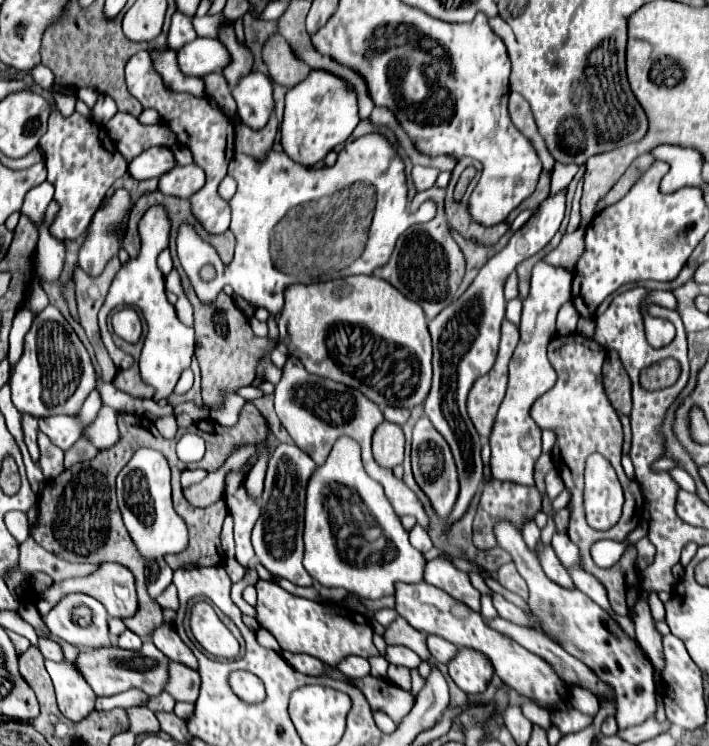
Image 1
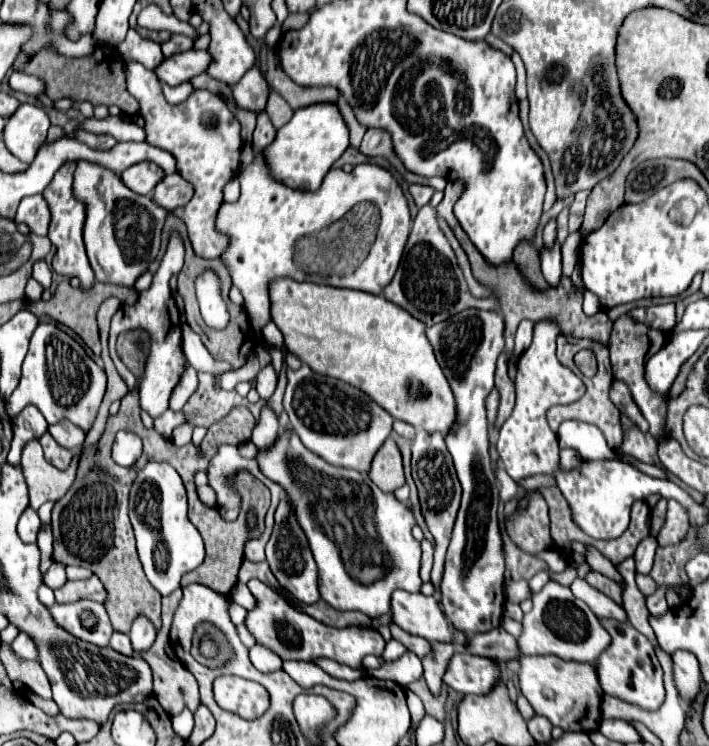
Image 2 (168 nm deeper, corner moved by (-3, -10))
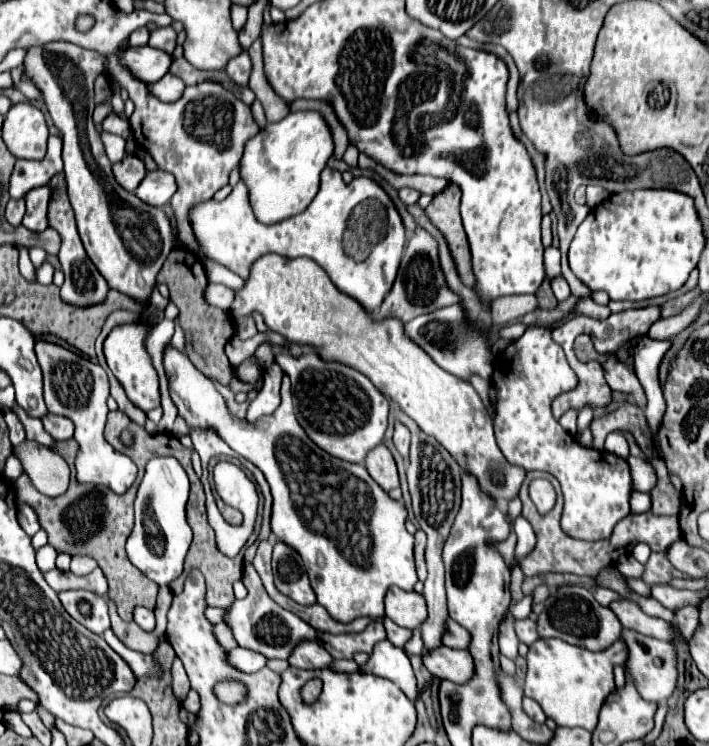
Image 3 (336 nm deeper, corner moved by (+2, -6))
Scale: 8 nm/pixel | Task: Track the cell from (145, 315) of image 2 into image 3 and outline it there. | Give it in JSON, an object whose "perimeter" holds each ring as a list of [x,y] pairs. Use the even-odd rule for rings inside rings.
{"perimeter":[[[123,324],[123,326],[115,326],[111,330],[111,334],[107,336],[103,350],[105,350],[105,358],[107,358],[107,366],[111,368],[111,372],[115,374],[115,378],[121,382],[127,398],[141,408],[143,412],[149,412],[153,408],[159,406],[159,378],[155,368],[151,366],[151,358],[147,356],[147,352],[143,352],[145,344],[145,324]]]}

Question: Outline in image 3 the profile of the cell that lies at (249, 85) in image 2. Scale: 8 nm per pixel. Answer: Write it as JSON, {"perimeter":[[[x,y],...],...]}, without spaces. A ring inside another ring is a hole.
{"perimeter":[[[241,52],[239,56],[233,56],[227,66],[225,66],[225,72],[227,76],[241,84],[241,86],[247,86],[249,82],[249,74],[251,74],[251,60],[249,60],[249,54],[247,52]]]}

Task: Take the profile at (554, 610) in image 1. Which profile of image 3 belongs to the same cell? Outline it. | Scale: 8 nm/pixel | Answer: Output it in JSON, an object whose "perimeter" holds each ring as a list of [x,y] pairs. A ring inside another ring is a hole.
{"perimeter":[[[623,630],[621,640],[629,644],[629,660],[625,668],[629,668],[631,676],[635,678],[635,684],[643,698],[651,702],[665,702],[677,688],[677,652],[669,642],[639,636],[639,632],[627,632]]]}

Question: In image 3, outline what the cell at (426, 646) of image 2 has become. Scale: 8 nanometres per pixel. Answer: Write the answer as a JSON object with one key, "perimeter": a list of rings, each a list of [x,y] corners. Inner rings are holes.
{"perimeter":[[[385,616],[385,618],[383,618],[383,624],[385,624],[385,630],[387,630],[387,638],[389,638],[395,646],[403,648],[403,646],[407,644],[407,640],[411,638],[411,630],[397,626],[391,618],[387,618],[387,616]]]}

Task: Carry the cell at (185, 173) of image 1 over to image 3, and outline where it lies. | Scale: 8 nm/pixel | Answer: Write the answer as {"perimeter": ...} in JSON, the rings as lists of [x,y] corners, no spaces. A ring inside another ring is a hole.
{"perimeter":[[[155,170],[155,172],[147,172],[147,176],[135,188],[135,196],[149,206],[161,208],[171,200],[171,196],[175,194],[175,188],[177,188],[175,176],[163,170]]]}

